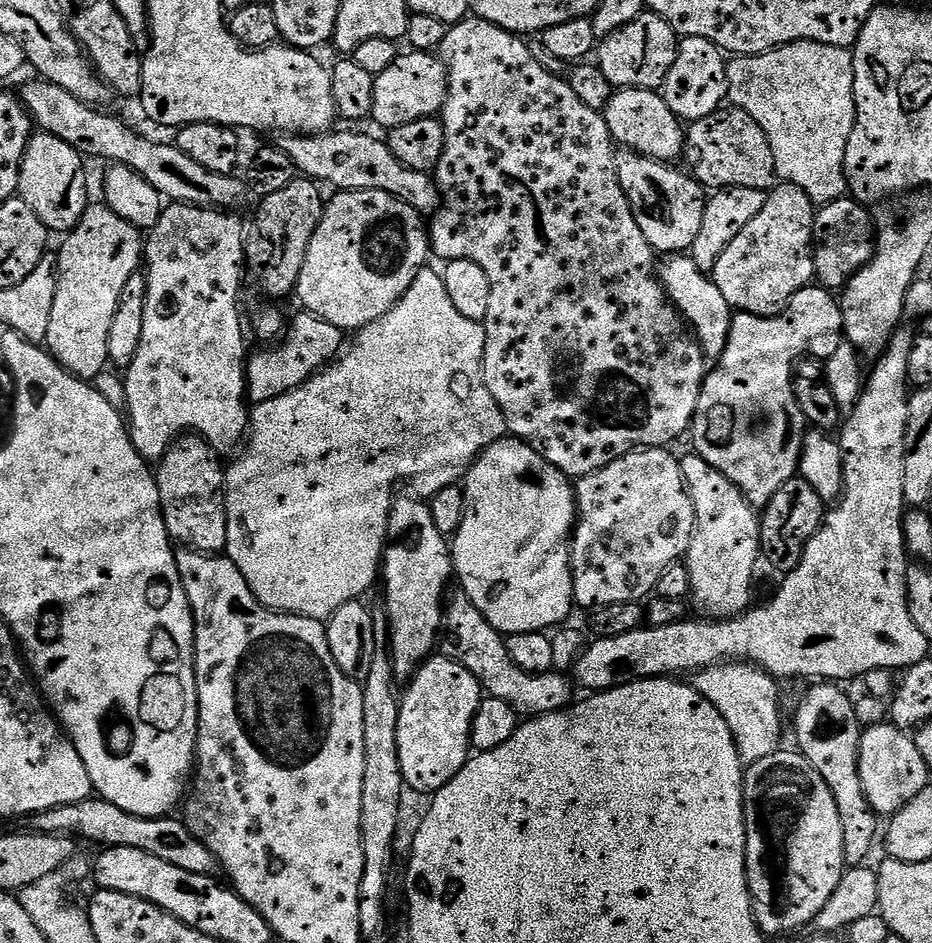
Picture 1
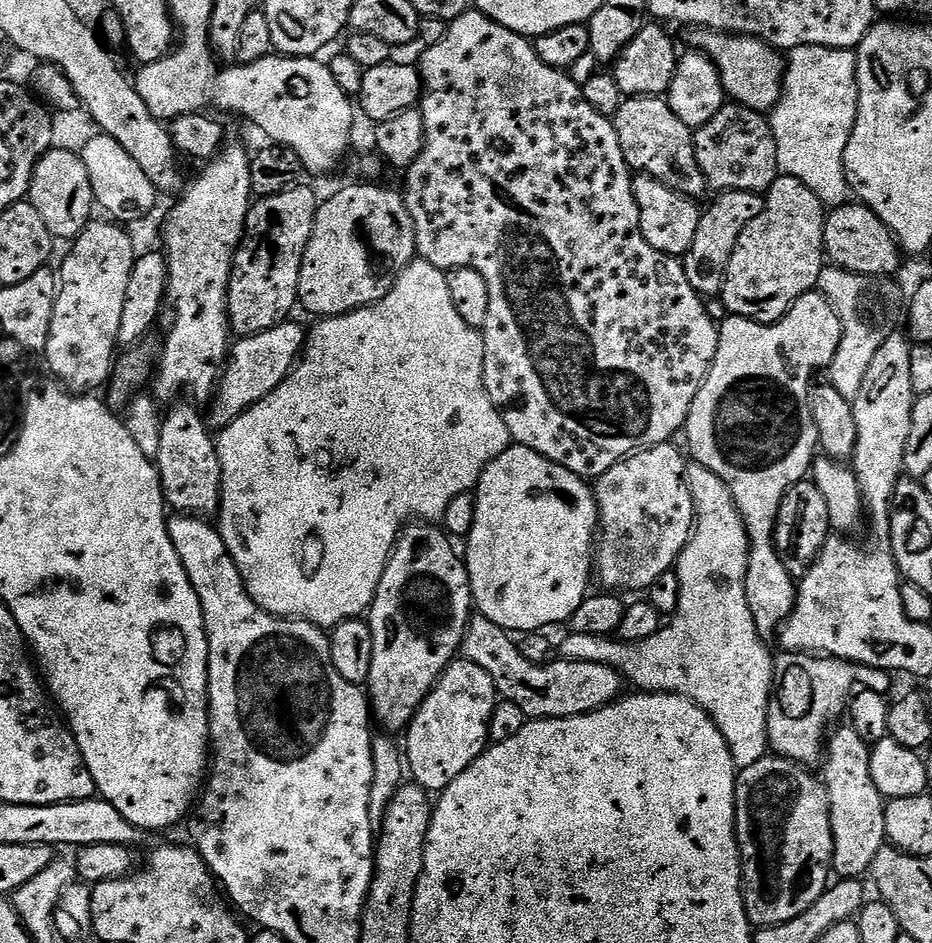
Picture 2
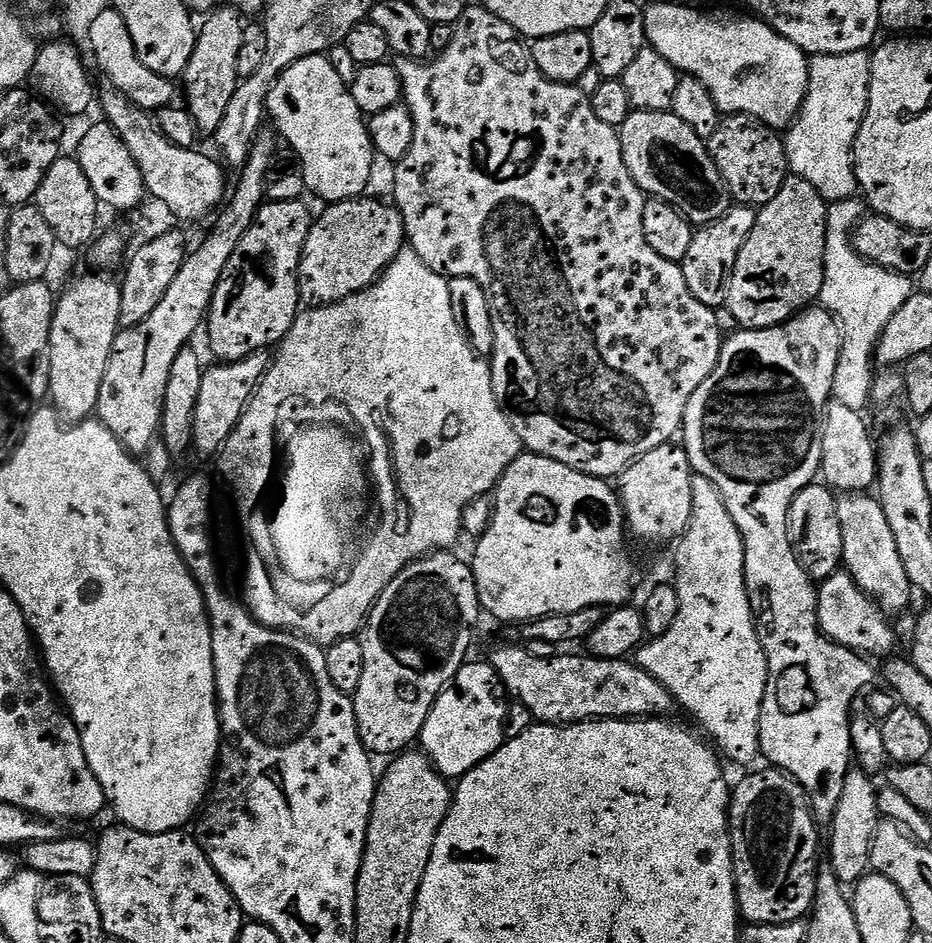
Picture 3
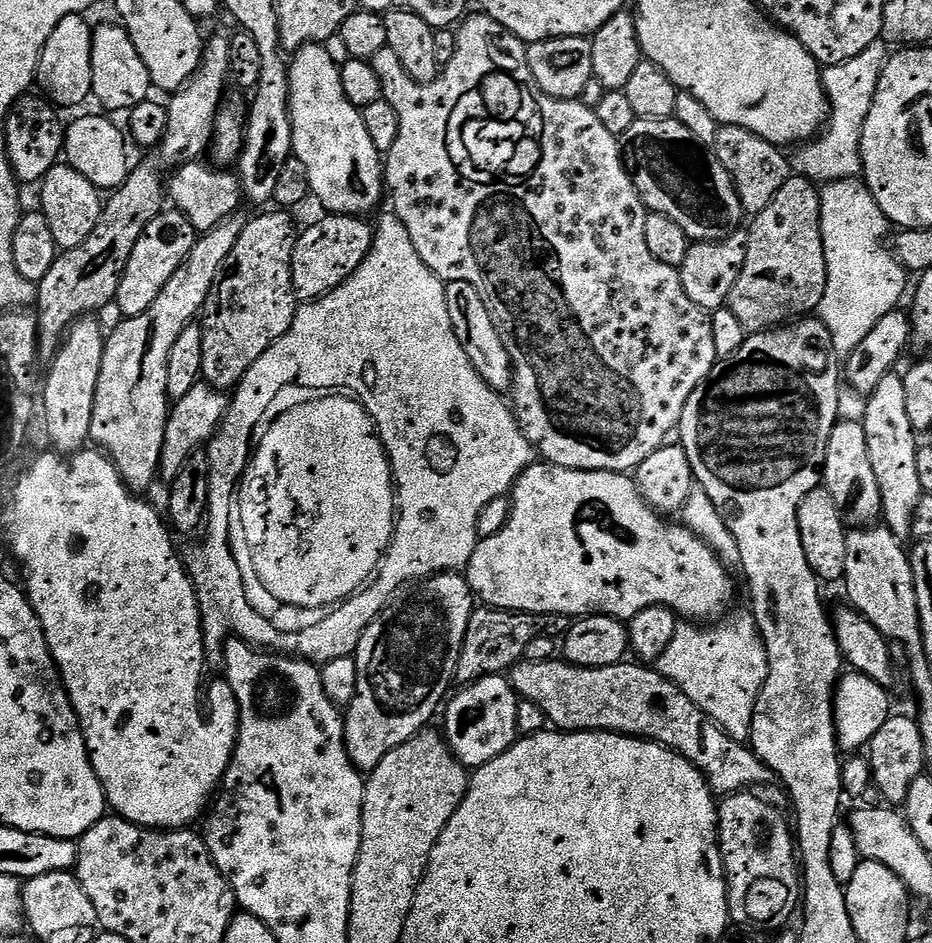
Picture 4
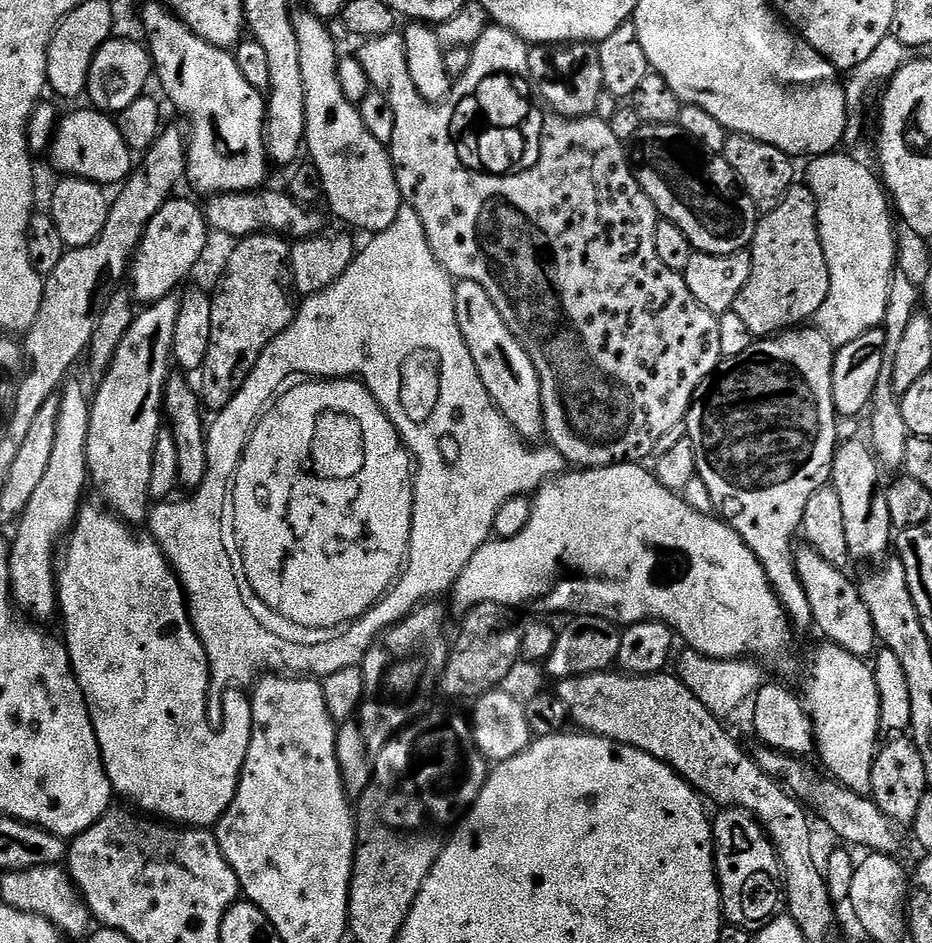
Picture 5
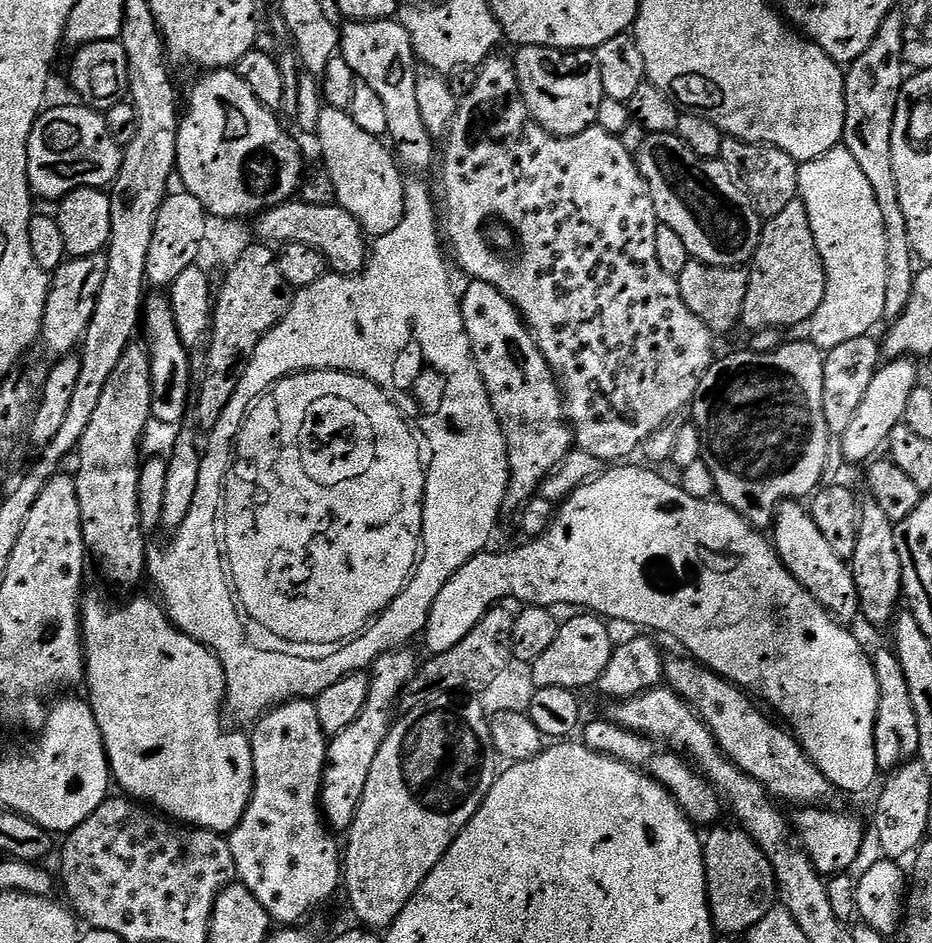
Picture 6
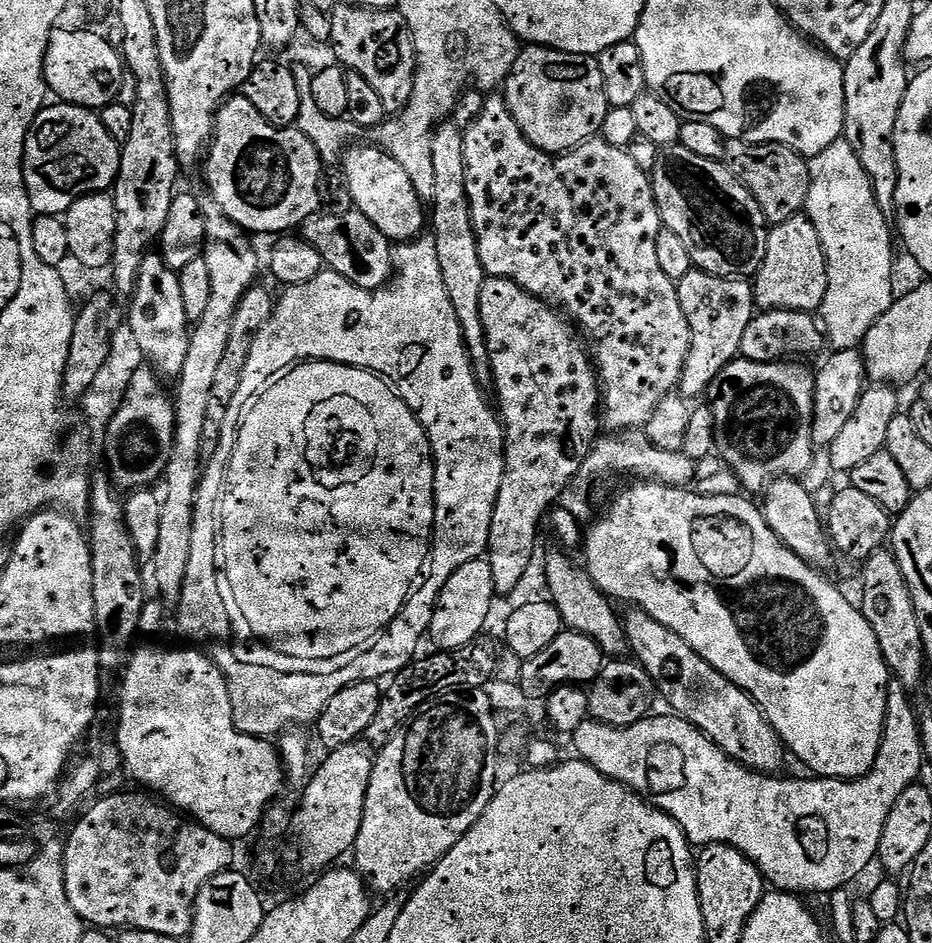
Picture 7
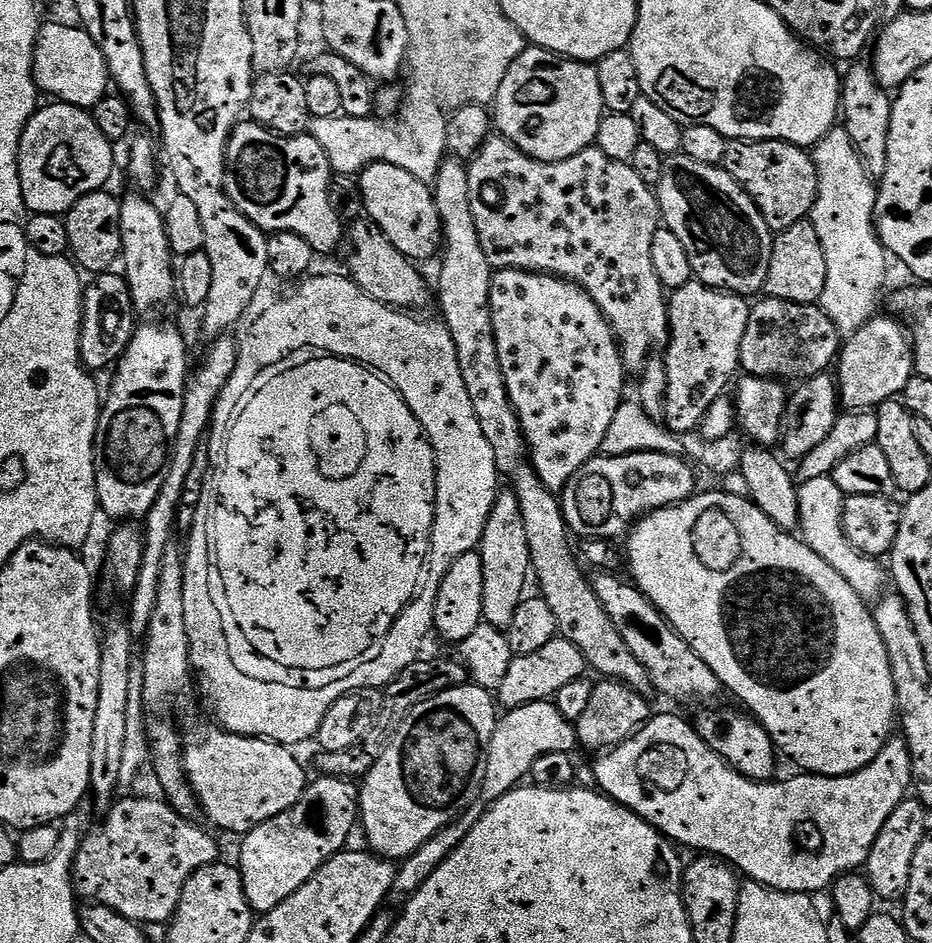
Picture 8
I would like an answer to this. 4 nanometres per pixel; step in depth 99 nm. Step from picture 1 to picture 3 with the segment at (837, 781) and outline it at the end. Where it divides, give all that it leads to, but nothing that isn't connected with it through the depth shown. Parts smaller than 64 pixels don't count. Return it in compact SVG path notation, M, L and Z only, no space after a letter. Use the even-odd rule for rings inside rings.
M861 770L849 771L846 778L846 786L842 786L842 798L838 798L838 810L834 810L834 818L830 825L830 831L826 836L827 863L834 870L841 884L855 886L869 875L870 850L874 842L876 828L882 819L878 810L876 798L877 785L872 785L873 777Z

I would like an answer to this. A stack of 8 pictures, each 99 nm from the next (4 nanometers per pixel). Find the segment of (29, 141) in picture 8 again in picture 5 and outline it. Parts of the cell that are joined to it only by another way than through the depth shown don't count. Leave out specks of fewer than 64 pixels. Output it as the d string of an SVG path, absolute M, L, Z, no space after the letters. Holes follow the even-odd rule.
M99 110L87 111L59 117L50 145L52 164L65 177L93 180L101 186L119 185L128 179L134 167L134 154L128 149L126 142L122 142L122 134L111 115Z

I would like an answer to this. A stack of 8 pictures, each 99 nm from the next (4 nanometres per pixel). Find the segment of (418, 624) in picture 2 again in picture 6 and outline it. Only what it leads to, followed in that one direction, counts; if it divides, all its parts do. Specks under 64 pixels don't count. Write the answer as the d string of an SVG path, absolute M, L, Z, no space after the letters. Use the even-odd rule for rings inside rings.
M408 651L387 652L377 658L370 669L370 694L366 698L366 706L362 706L362 714L358 714L358 722L346 726L342 734L329 739L328 765L324 767L324 781L320 787L320 806L329 829L337 833L347 833L358 814L358 806L366 790L366 778L370 778L370 766L374 766L374 758L378 758L378 750L382 750L382 742L386 742L397 715L396 699L404 696L404 687L418 671L418 659Z

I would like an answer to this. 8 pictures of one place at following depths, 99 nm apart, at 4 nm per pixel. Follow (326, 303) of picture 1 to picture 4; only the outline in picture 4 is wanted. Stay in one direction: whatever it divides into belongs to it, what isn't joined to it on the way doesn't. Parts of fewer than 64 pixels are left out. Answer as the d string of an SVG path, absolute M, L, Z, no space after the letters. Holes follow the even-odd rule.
M335 214L321 215L317 224L312 224L308 229L301 231L294 241L292 249L292 285L296 291L296 299L300 302L311 302L321 300L330 290L342 286L358 266L366 258L366 254L372 249L372 238L374 235L373 225L368 225L367 219L359 216L337 216Z

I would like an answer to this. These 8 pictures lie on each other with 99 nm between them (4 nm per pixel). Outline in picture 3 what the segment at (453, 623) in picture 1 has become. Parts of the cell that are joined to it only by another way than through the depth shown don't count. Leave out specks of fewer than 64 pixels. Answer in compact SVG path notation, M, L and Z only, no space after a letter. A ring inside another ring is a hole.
M500 646L491 656L488 656L488 662L494 666L495 672L502 678L504 688L507 689L509 697L515 703L526 706L526 710L530 710L533 718L541 724L559 724L563 726L566 724L583 724L585 720L634 720L637 718L668 718L673 715L671 712L672 708L674 709L674 701L670 693L666 690L666 686L662 686L653 676L646 674L646 670L642 670L639 664L629 662L627 659L599 660L598 657L591 654L583 655L563 656L563 654L557 654L550 658L534 658L534 654L530 654L527 647L520 646L520 648L514 648L512 646Z

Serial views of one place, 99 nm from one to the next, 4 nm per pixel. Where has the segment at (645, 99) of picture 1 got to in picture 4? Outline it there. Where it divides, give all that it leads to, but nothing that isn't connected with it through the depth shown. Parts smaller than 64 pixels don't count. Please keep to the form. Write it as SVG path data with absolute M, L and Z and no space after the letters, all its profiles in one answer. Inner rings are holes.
M675 118L636 119L634 126L630 126L630 130L626 130L626 134L622 137L622 151L624 164L631 171L634 186L642 202L648 207L649 213L657 212L670 218L670 222L678 222L678 226L686 230L689 241L725 240L730 234L741 231L743 224L740 223L746 220L746 213L726 166L718 162L715 151L694 140L690 130L686 130L682 122L678 122Z

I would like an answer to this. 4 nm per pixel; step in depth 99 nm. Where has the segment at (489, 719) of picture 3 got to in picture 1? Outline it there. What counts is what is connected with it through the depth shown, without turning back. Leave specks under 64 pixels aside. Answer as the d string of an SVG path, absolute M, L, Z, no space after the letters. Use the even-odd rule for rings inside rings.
M447 654L429 656L407 684L408 689L399 697L397 730L402 778L414 791L434 794L442 790L470 758L472 723L480 709L482 687L470 670Z

